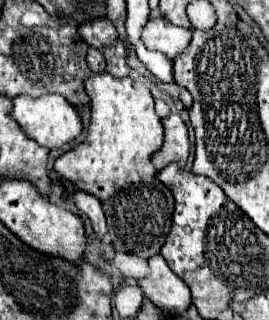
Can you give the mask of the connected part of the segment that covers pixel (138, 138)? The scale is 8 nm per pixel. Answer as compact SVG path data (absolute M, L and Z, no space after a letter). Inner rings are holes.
M108 72L92 74L84 80L84 86L92 108L86 140L62 154L54 162L54 170L74 182L76 188L98 196L116 250L150 258L164 246L174 210L172 192L158 182L158 172L150 162L150 156L164 140L162 122L154 112L154 98L146 84L130 76L114 78Z

